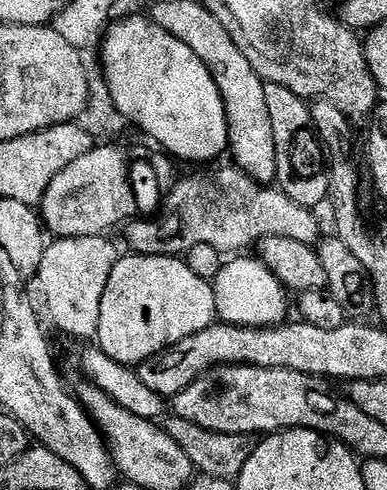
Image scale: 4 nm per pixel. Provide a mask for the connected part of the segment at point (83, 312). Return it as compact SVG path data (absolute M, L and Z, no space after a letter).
M107 235L56 238L44 249L42 266L38 273L44 300L52 320L68 336L91 341L98 334L98 318L102 314L102 294L106 294L106 282L110 282L110 270L114 270L118 251L108 241Z

